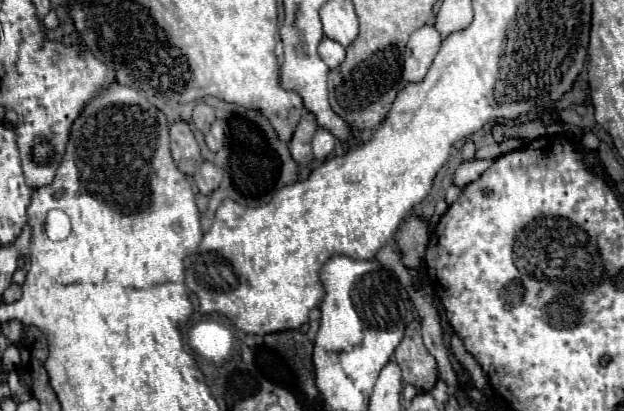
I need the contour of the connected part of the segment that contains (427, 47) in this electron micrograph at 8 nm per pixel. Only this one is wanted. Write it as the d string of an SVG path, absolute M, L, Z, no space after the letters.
M430 25L420 27L418 31L412 33L408 45L406 45L406 61L404 61L404 71L402 71L402 83L420 83L436 57L440 49L442 39L438 37L438 31Z

